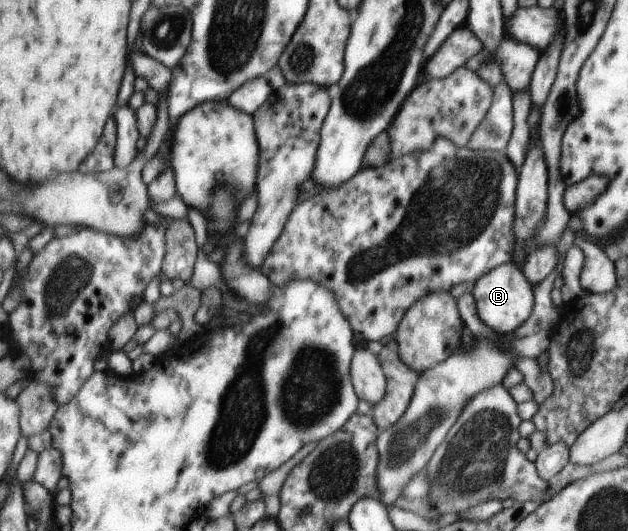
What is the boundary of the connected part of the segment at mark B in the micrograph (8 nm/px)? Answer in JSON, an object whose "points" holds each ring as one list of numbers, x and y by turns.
{"points":[[508,262,490,270,481,279,473,283,470,293,475,301,478,319,493,333,500,336,512,335,517,327,530,315,533,306,532,286,525,275,514,265]]}

